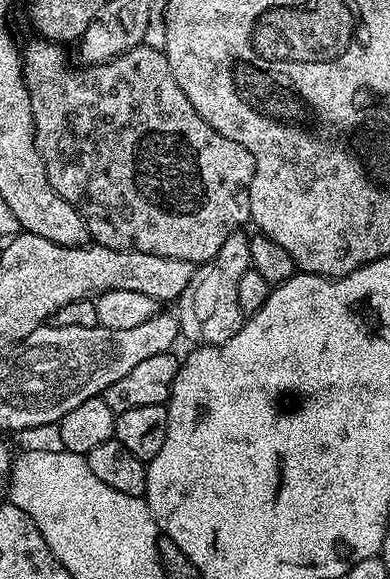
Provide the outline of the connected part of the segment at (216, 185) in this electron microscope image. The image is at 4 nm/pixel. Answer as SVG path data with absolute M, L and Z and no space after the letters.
M33 38L29 46L23 50L25 66L25 85L31 98L33 111L33 129L35 142L49 179L49 185L85 219L85 229L89 232L92 243L101 244L105 248L114 248L124 252L142 252L155 254L163 258L179 258L183 262L191 262L194 266L207 264L215 254L219 254L219 246L231 238L233 232L239 232L250 223L249 187L255 174L253 155L239 142L231 142L231 138L223 138L205 119L187 102L187 94L179 90L179 82L175 82L175 74L171 74L171 66L167 62L164 51L160 48L149 48L145 43L127 50L106 64L81 66L78 72L69 69L69 60L60 43L44 38Z

